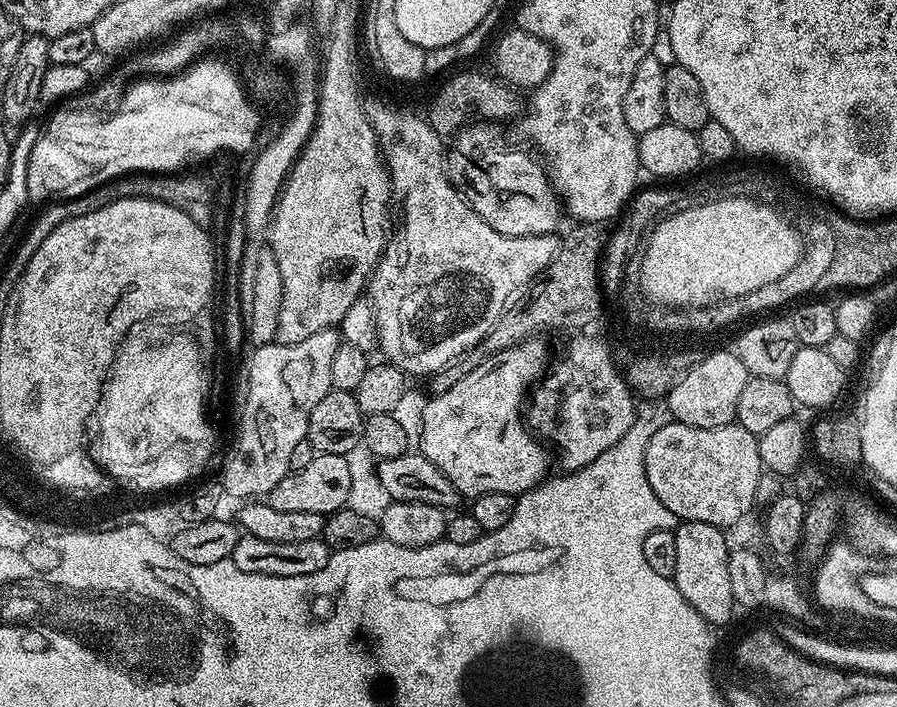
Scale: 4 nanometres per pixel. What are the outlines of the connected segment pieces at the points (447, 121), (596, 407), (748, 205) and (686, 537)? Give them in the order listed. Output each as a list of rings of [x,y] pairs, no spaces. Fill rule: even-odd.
[[[460,72],[457,76],[450,77],[437,90],[432,105],[429,106],[428,112],[426,111],[428,125],[437,136],[448,138],[473,122],[508,120],[511,116],[519,117],[525,111],[525,101],[520,101],[521,93],[515,87],[489,76],[483,76],[480,72]]]
[[[588,334],[573,335],[576,337],[565,346],[560,361],[557,364],[555,361],[551,365],[550,371],[543,377],[539,387],[535,389],[537,392],[531,393],[530,403],[526,408],[526,423],[529,429],[537,437],[543,438],[545,441],[553,440],[556,443],[554,460],[555,463],[557,460],[564,467],[561,469],[565,473],[577,472],[579,468],[590,466],[590,462],[594,462],[594,458],[598,458],[598,454],[606,454],[606,450],[610,450],[610,446],[614,446],[614,442],[618,442],[630,430],[636,417],[638,403],[637,397],[628,387],[625,373],[620,368],[616,369],[607,342],[599,340],[596,336],[584,335]]]
[[[722,197],[657,223],[638,260],[638,288],[656,306],[706,307],[721,301],[737,301],[762,286],[770,286],[770,282],[778,282],[780,272],[792,268],[792,260],[796,260],[796,236],[792,236],[785,217],[773,205],[750,197]]]
[[[685,520],[675,529],[676,541],[678,542],[678,559],[674,562],[674,574],[671,579],[675,580],[682,598],[710,626],[724,624],[732,616],[732,608],[737,607],[737,602],[730,590],[730,570],[728,569],[728,554],[730,543],[726,537],[725,529],[714,526],[710,522],[694,522]]]

